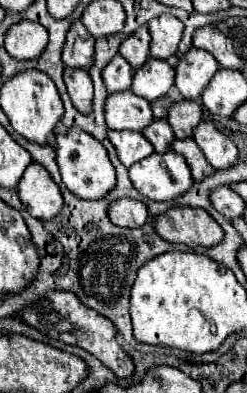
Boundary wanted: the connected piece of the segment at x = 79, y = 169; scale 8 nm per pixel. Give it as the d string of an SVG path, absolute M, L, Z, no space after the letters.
M69 128L65 136L57 136L57 164L63 184L81 200L105 198L105 194L109 194L117 184L117 174L105 146L79 128Z

